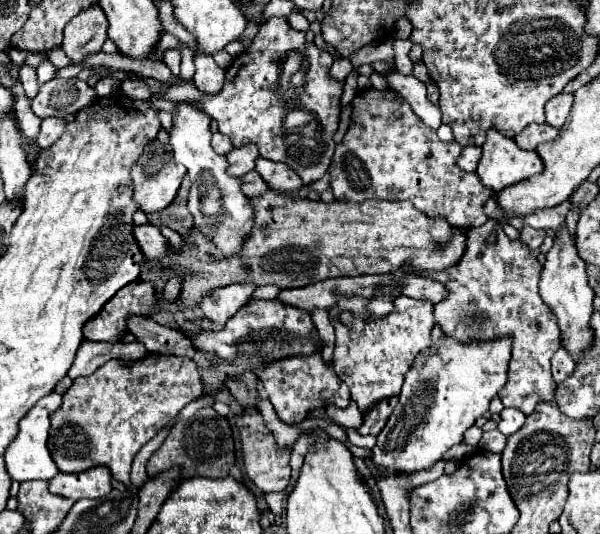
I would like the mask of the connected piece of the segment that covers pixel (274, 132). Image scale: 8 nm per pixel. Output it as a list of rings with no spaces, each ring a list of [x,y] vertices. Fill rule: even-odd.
[[[268,18],[250,48],[236,56],[232,66],[226,68],[226,80],[218,94],[206,94],[196,90],[192,82],[182,82],[168,88],[166,100],[196,100],[200,108],[218,122],[220,132],[230,136],[232,146],[256,144],[262,158],[284,162],[304,184],[312,184],[324,176],[336,148],[334,134],[340,122],[342,84],[330,76],[332,62],[334,58],[330,52],[316,48],[314,42],[306,40],[304,32],[292,30],[284,18]],[[298,70],[302,70],[302,110],[310,112],[314,118],[304,126],[284,128],[288,106],[298,108],[300,102],[288,104],[280,96],[286,96],[288,90],[292,92],[296,88],[292,74]]]

